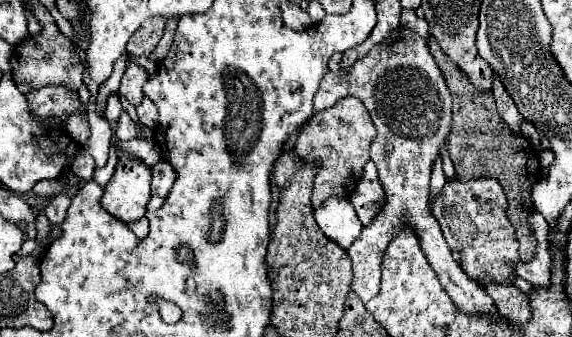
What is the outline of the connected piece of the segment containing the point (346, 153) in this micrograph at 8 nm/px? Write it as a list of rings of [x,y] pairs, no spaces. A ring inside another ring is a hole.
[[[343,97],[331,109],[315,113],[303,127],[295,143],[295,153],[305,163],[319,163],[315,181],[313,181],[313,207],[323,205],[329,197],[349,199],[357,181],[363,175],[363,165],[369,161],[369,147],[375,139],[375,125],[357,97]]]

